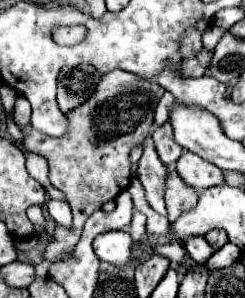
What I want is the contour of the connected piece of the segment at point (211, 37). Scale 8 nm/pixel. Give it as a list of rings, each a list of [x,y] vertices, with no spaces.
[[[212,24],[212,28],[208,28],[208,30],[204,32],[202,42],[204,42],[204,46],[206,46],[208,50],[214,50],[216,42],[218,42],[224,34],[226,34],[226,30],[224,30],[224,28],[220,28],[220,26],[214,26],[214,24]]]

